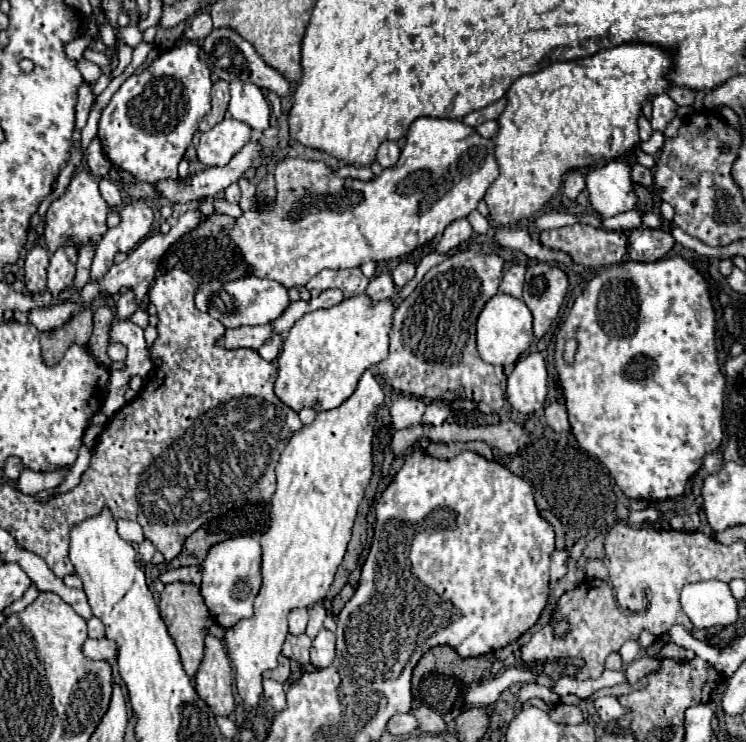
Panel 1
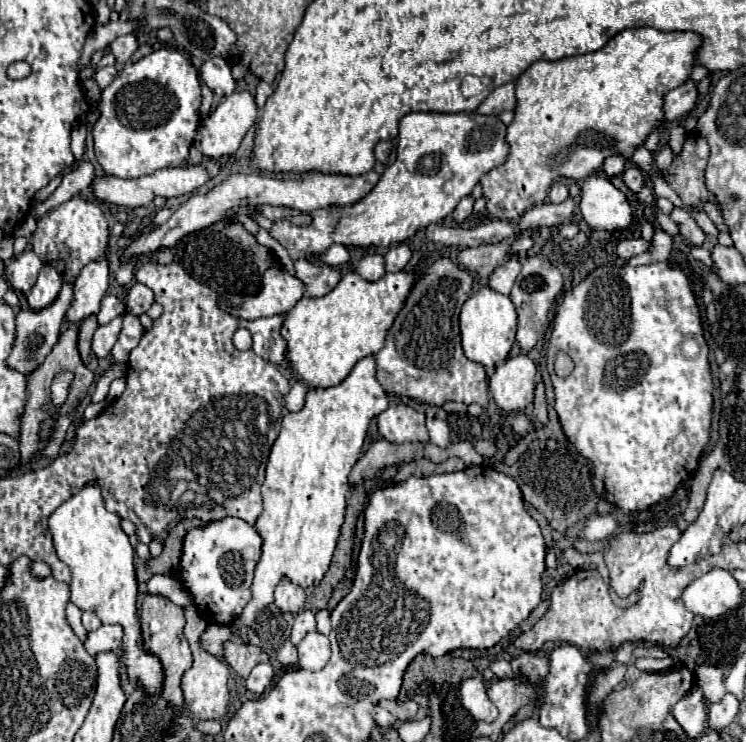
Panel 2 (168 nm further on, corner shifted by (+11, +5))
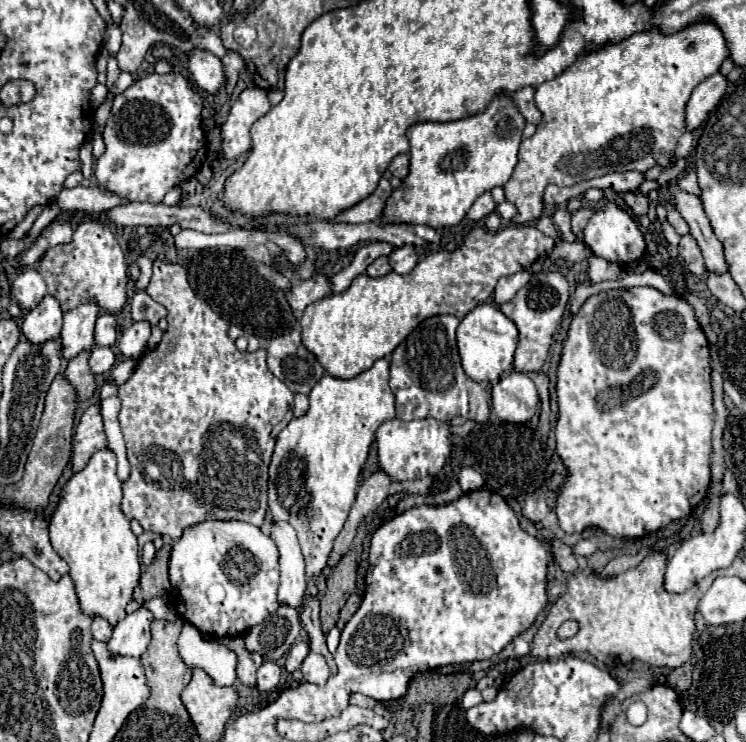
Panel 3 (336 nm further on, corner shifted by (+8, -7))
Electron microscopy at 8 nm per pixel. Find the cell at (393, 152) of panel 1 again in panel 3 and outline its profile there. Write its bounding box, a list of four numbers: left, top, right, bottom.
[388,154,408,180]

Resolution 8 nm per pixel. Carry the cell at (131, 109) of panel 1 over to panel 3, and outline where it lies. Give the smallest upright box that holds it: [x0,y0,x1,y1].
[94,72,206,202]

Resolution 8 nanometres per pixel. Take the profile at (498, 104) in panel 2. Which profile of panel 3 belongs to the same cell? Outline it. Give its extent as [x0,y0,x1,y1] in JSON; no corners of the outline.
[512,86,542,124]

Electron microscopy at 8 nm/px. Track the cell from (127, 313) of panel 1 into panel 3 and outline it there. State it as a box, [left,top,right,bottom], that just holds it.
[94,312,116,346]

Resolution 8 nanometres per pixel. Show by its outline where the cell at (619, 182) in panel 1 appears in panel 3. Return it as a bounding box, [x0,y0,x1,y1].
[584,202,644,264]

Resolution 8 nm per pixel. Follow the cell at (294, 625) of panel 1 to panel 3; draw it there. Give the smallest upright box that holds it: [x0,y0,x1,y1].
[268,522,306,608]

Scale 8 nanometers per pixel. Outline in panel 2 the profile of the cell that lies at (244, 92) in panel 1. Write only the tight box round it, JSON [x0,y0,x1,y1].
[199,56,237,96]

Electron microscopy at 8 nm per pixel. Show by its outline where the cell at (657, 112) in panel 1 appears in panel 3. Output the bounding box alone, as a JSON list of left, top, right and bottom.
[684,74,726,132]

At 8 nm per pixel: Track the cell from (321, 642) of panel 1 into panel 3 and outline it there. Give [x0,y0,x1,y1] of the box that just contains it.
[300,652,330,686]

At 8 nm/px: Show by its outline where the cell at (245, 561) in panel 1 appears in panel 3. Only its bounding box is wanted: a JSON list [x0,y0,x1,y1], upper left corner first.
[170,520,280,638]

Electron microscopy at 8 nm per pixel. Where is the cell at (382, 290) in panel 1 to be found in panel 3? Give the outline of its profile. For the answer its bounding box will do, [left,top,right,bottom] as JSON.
[366,256,392,278]

